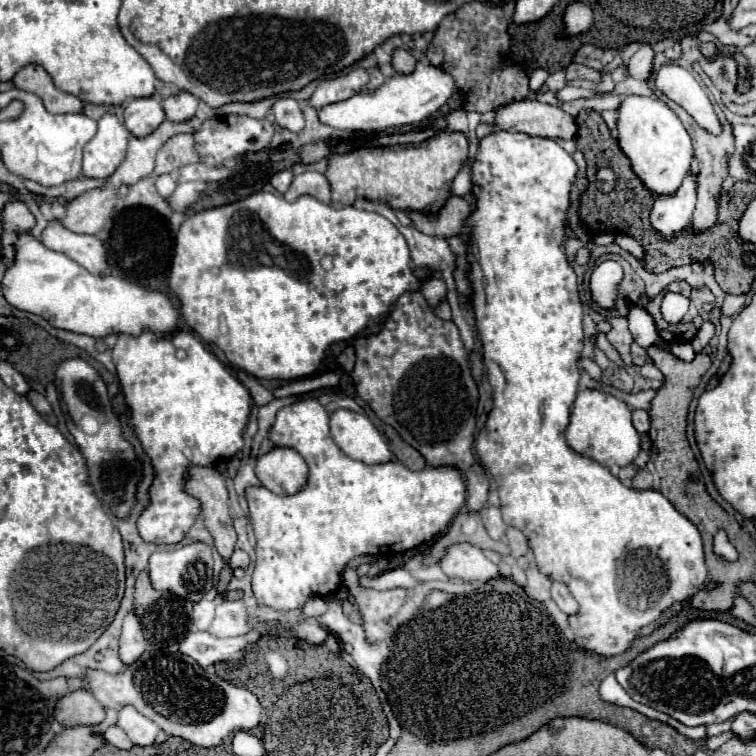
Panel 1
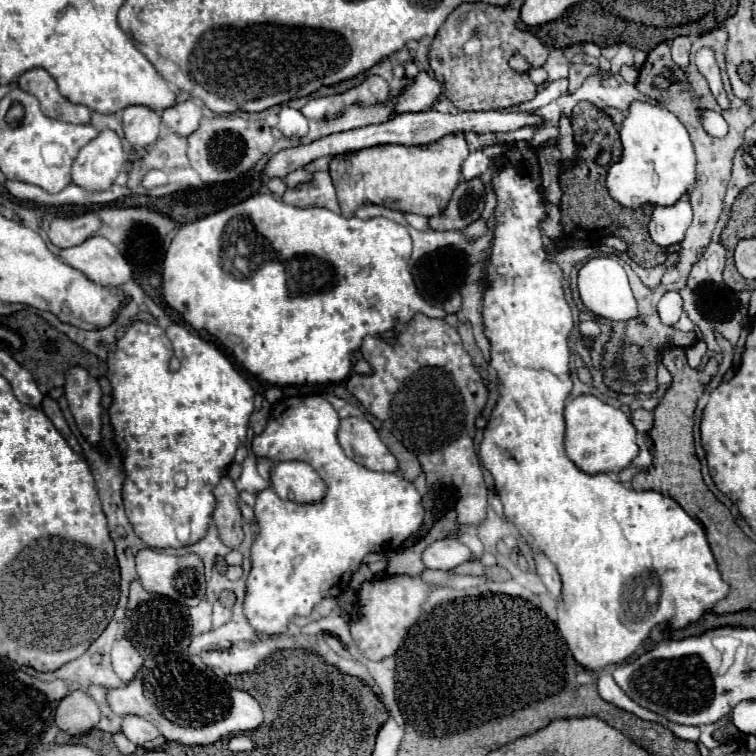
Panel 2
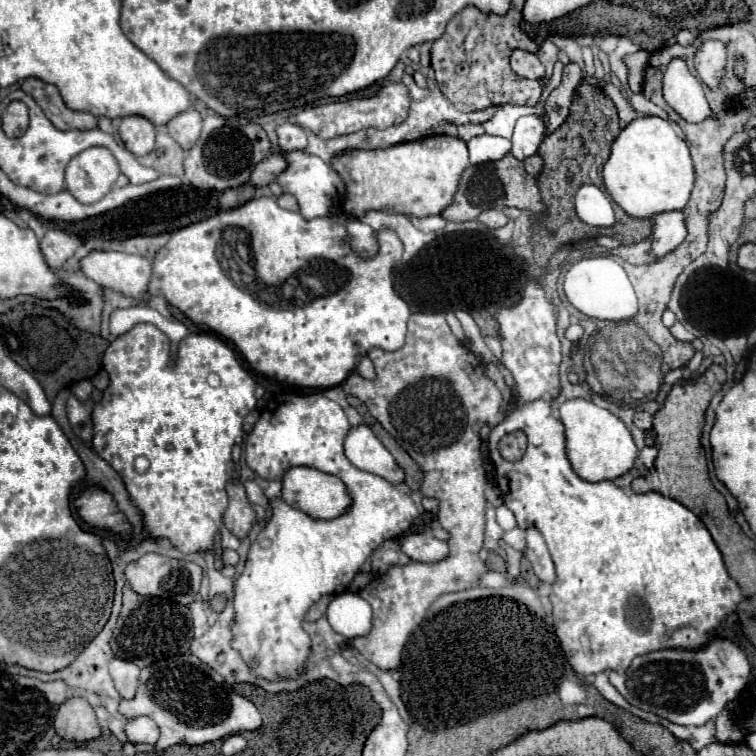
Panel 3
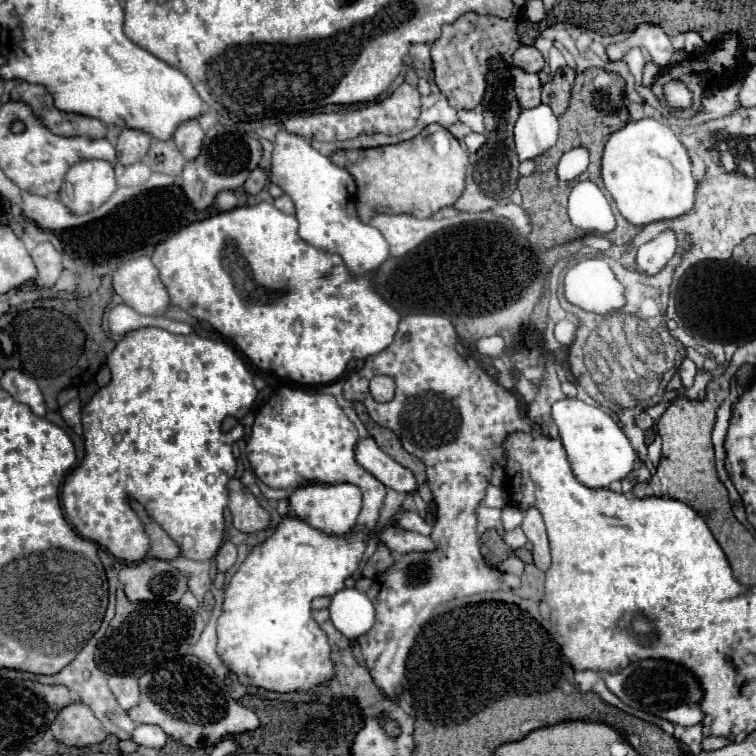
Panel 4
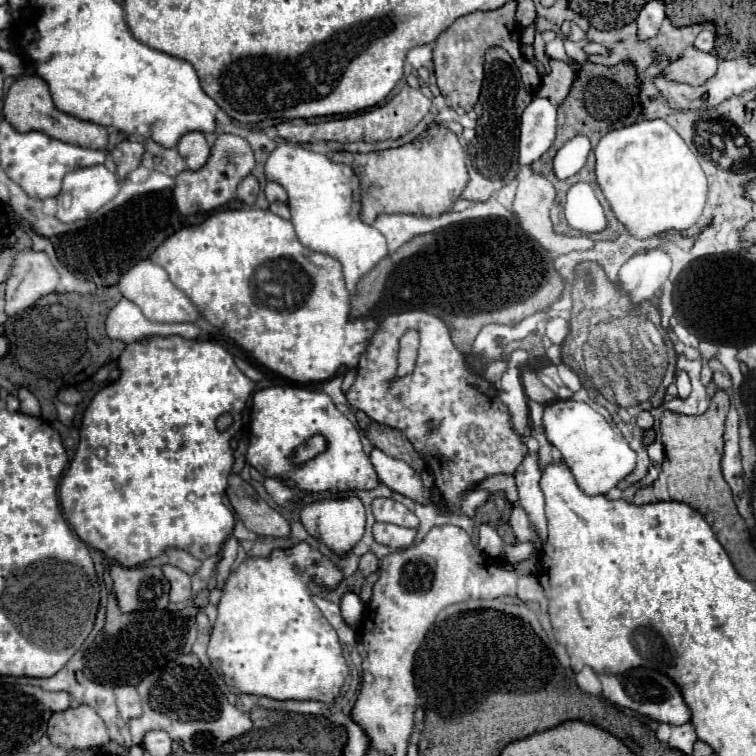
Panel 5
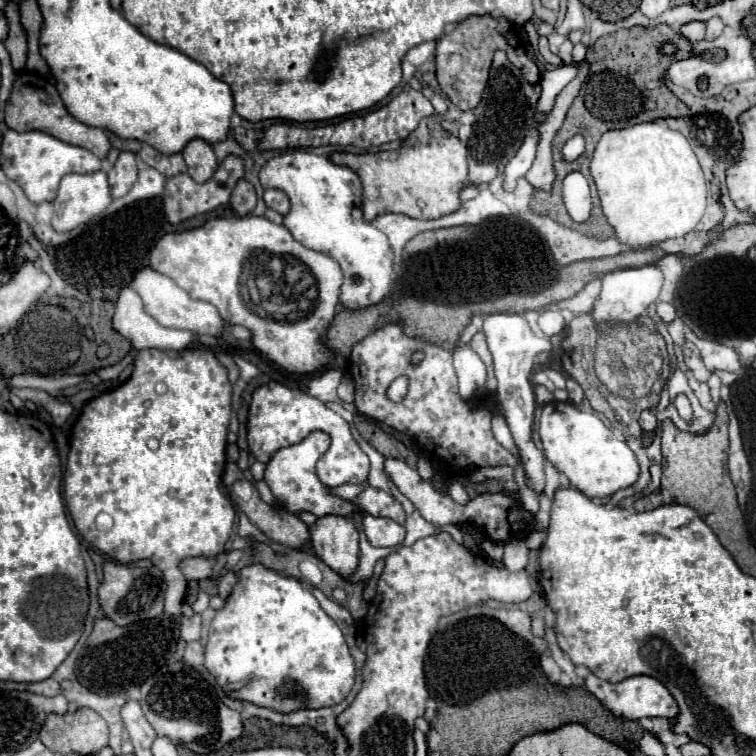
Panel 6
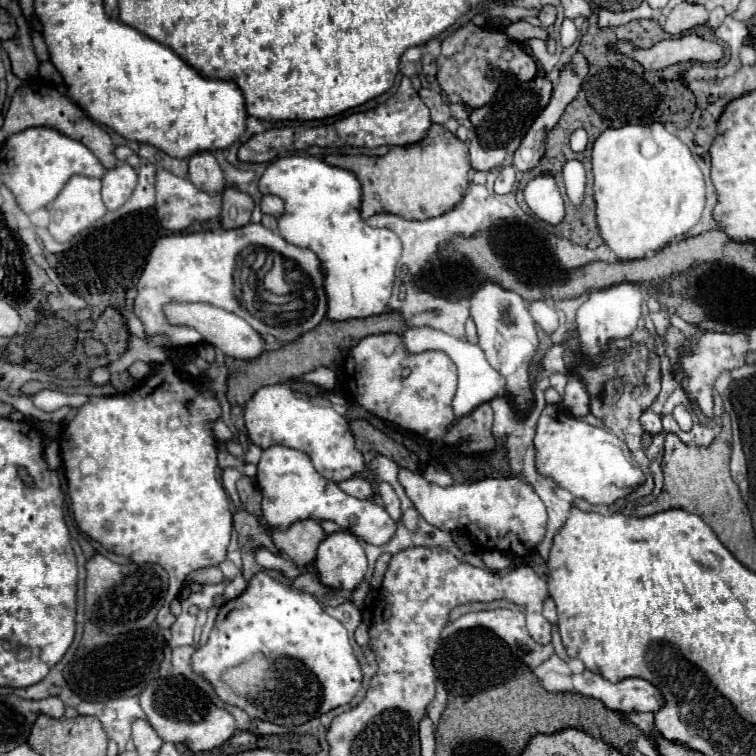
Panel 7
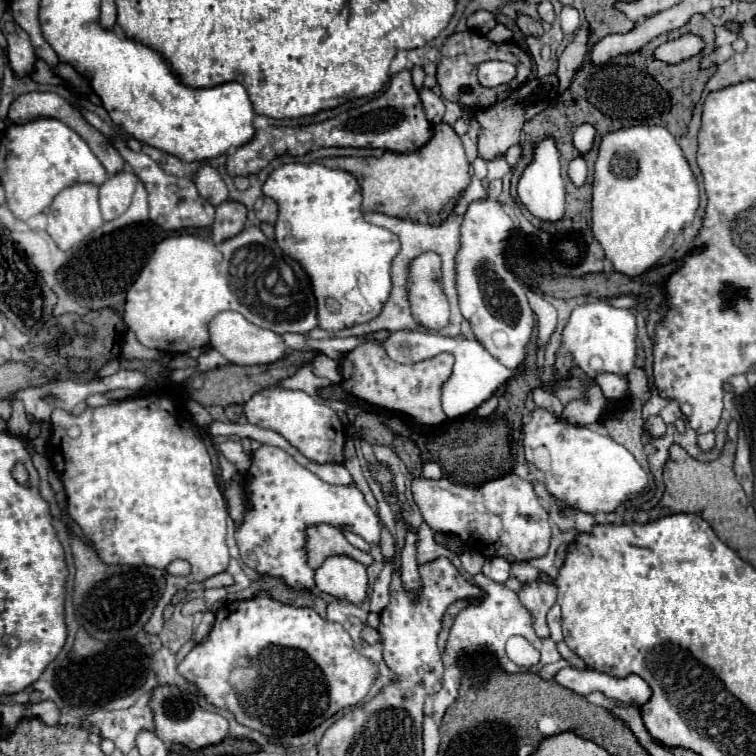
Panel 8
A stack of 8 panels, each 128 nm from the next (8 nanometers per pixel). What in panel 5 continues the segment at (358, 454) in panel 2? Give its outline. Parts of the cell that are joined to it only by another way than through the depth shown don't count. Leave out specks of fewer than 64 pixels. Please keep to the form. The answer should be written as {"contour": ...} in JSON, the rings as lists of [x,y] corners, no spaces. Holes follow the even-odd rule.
{"contour":[[[372,450],[370,462],[372,462],[380,482],[384,482],[388,488],[392,488],[394,492],[398,492],[418,504],[428,502],[428,494],[422,486],[420,474],[414,472],[414,468],[410,468],[404,460],[390,458],[382,450]]]}

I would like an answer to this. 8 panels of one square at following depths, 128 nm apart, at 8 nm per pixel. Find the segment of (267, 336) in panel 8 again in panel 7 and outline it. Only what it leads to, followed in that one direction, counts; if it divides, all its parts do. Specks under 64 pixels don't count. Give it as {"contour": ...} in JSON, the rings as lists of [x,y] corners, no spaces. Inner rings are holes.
{"contour":[[[168,304],[166,316],[172,324],[188,324],[188,326],[196,328],[202,334],[202,338],[208,344],[222,350],[224,356],[230,356],[236,360],[254,360],[266,350],[262,336],[248,322],[244,322],[244,318],[240,318],[228,310],[222,310],[222,308],[216,308],[210,304]]]}

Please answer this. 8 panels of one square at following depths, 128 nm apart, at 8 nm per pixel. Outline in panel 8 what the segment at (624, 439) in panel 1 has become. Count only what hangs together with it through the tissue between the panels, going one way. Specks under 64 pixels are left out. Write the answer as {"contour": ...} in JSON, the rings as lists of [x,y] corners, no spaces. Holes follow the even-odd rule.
{"contour":[[[542,408],[532,410],[532,418],[522,426],[522,434],[530,476],[544,484],[562,510],[572,508],[586,514],[614,512],[628,496],[648,488],[648,474],[610,436],[602,436],[586,426],[568,424]]]}

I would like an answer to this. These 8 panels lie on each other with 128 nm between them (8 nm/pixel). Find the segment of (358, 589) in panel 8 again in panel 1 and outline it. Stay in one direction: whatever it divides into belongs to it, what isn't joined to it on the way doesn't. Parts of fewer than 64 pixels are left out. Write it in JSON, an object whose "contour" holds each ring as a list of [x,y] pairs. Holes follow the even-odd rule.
{"contour":[[[272,448],[258,458],[256,476],[274,494],[296,494],[308,482],[308,464],[292,448]]]}

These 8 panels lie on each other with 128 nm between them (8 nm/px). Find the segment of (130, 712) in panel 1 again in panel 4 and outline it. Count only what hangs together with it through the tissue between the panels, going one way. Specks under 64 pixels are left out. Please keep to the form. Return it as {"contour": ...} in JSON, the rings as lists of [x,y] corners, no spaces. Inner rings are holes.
{"contour":[[[138,724],[134,734],[132,734],[132,740],[140,746],[148,746],[148,748],[156,748],[156,750],[162,750],[168,736],[164,734],[164,730],[160,726],[152,726],[152,724]]]}

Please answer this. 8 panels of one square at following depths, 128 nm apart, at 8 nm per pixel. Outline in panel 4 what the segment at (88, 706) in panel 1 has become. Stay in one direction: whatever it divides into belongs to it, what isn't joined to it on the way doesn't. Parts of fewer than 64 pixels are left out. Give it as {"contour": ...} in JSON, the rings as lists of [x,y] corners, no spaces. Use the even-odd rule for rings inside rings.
{"contour":[[[82,702],[62,708],[58,712],[56,720],[52,722],[50,730],[60,744],[78,746],[78,748],[90,746],[90,744],[100,744],[108,736],[102,722]]]}

